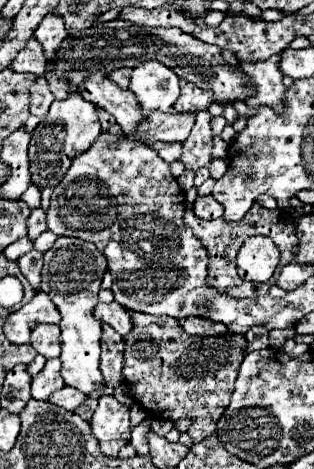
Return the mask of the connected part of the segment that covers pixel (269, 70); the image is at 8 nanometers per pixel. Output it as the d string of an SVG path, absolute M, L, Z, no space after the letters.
M272 55L272 59L266 61L240 61L240 69L252 79L252 85L256 87L256 95L248 99L250 107L260 107L260 105L270 105L274 111L282 111L284 107L284 83L282 77L284 73L280 71L280 55Z

